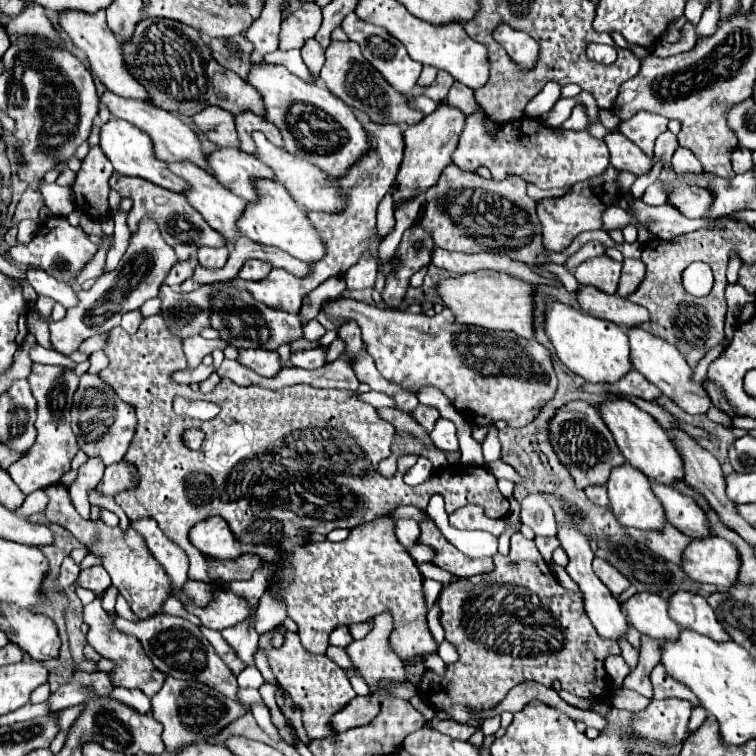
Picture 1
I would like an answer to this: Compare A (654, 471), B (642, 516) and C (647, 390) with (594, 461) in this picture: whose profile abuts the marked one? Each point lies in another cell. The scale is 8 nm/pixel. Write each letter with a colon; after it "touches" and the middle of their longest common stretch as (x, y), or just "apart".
A: touches (612, 435)
B: touches (613, 470)
C: apart

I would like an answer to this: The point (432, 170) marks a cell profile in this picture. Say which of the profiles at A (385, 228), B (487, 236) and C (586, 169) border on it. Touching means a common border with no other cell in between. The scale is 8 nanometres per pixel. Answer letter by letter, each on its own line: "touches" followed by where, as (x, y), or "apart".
A: touches (393, 200)
B: touches (438, 178)
C: touches (458, 140)

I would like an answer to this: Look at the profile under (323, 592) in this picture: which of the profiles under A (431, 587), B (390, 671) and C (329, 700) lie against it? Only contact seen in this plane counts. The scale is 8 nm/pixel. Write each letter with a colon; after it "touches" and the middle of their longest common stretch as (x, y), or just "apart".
A: touches (424, 595)
B: touches (389, 634)
C: touches (306, 649)

